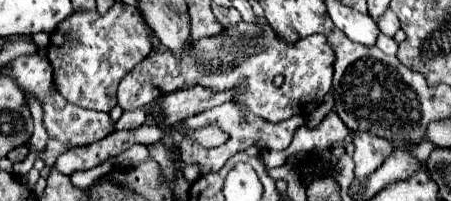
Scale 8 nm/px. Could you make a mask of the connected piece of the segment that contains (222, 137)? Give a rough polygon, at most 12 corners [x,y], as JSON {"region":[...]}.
{"region":[[218,127],[188,129],[188,139],[210,149],[226,143]]}

